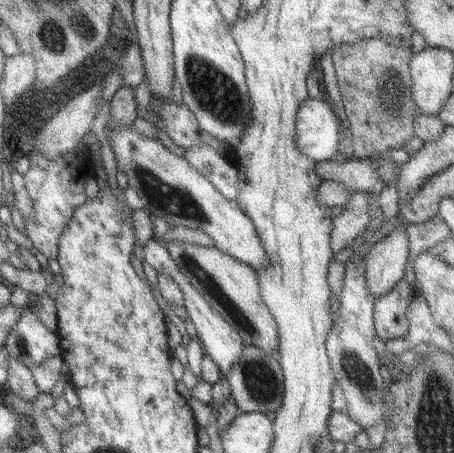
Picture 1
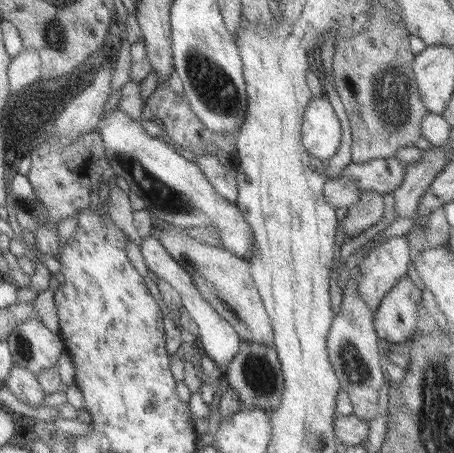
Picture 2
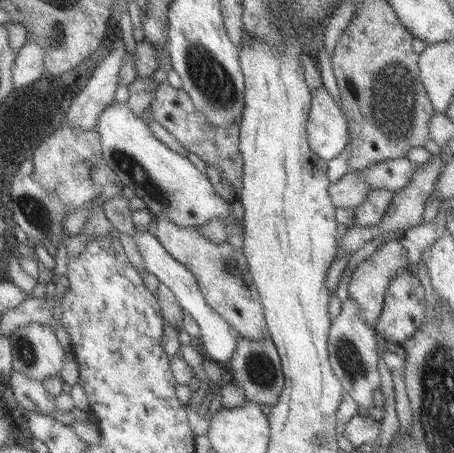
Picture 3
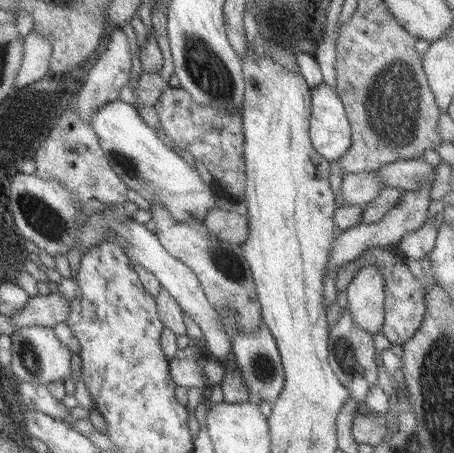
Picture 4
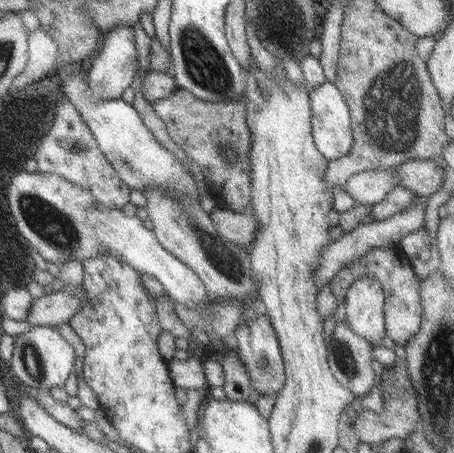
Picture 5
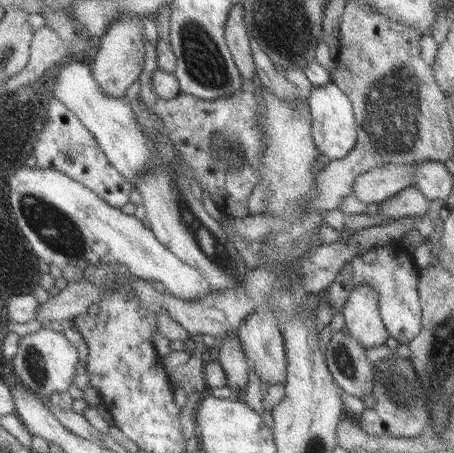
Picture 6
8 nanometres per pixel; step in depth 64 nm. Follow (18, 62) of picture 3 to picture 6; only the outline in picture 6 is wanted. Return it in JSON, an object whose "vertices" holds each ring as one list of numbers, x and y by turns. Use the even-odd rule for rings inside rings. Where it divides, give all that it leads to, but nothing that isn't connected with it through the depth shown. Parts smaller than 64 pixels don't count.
{"vertices":[[43,26,34,30,29,42,28,60,24,68,5,80,1,86,1,92,9,95,19,87,42,79,43,72,64,56,68,56,68,49,51,29]]}

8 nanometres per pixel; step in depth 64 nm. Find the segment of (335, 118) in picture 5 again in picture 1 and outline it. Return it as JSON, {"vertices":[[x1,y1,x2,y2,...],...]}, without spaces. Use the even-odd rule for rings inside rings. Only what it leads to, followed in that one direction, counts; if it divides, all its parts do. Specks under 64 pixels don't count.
{"vertices":[[308,98,295,115,295,149,313,163,330,160,338,152,337,129,337,120,327,103]]}

